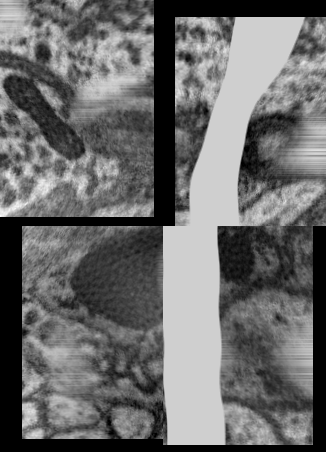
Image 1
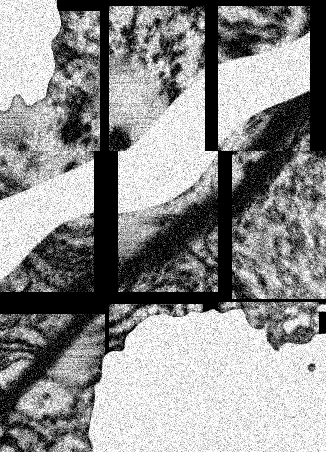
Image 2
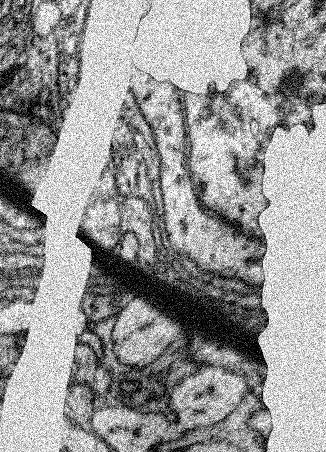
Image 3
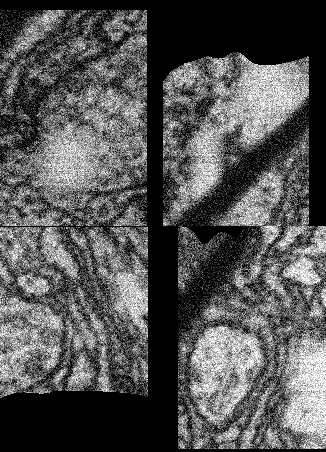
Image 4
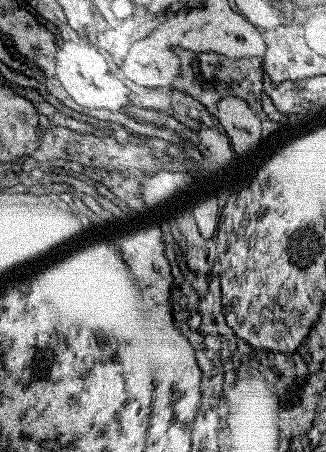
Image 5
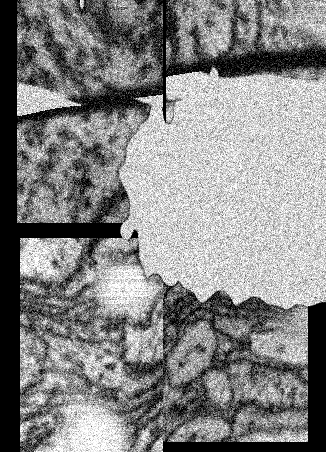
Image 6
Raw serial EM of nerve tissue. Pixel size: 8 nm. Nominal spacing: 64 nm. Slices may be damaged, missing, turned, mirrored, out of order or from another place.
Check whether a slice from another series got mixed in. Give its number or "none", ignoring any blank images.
1

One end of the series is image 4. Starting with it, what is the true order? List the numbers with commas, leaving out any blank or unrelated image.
4, 2, 6, 3, 5

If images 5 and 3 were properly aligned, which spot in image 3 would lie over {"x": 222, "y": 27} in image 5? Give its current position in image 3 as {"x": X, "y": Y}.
{"x": 128, "y": 434}

